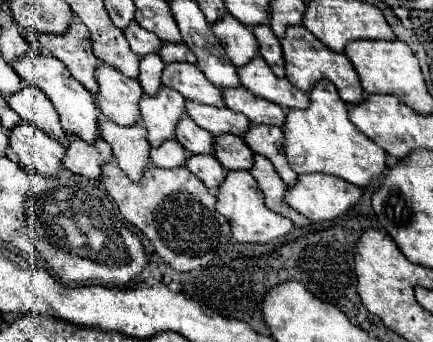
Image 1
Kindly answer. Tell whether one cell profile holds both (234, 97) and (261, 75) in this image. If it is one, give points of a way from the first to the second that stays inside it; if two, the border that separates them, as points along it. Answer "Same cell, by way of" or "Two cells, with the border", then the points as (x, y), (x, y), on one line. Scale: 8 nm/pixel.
Two cells, with the border (241, 85), (248, 88), (256, 96), (278, 104), (278, 106), (286, 110)

